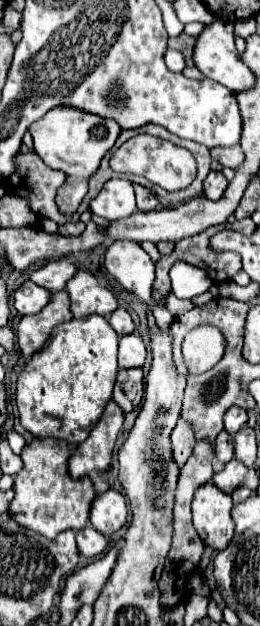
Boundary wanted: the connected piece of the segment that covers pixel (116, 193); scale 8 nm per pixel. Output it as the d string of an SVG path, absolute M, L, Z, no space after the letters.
M110 179L102 191L90 201L90 211L94 215L106 217L110 221L128 217L136 211L134 187L126 179Z

